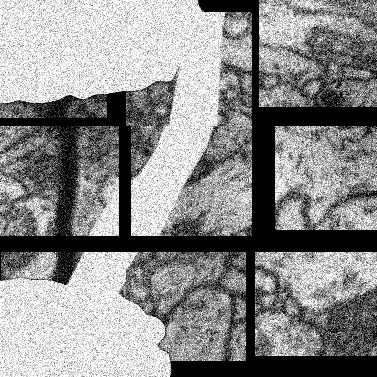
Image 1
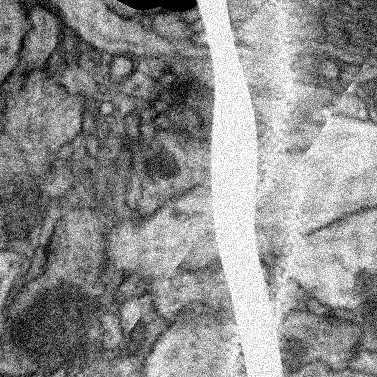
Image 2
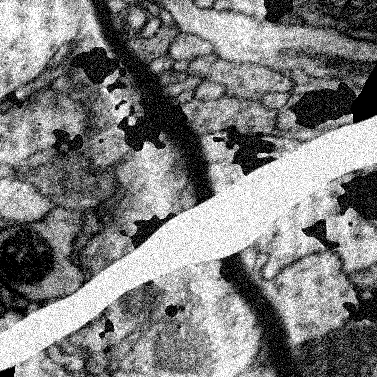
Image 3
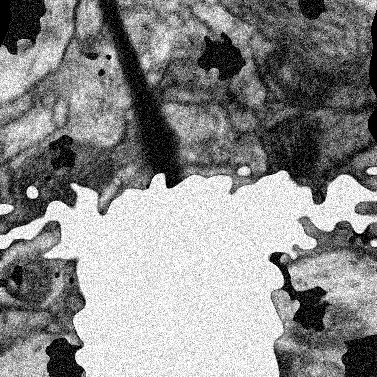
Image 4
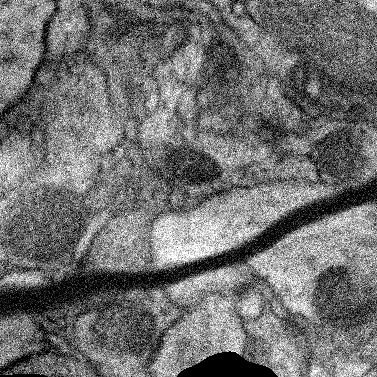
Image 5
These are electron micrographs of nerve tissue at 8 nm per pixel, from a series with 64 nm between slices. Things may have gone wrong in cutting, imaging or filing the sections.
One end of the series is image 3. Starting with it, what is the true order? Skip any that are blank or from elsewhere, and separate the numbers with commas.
3, 1, 2, 5, 4

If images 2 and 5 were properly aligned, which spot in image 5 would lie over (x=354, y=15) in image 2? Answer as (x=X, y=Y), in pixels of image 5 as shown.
(x=339, y=21)

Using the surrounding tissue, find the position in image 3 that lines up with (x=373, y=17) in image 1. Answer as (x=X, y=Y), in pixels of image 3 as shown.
(x=337, y=24)

